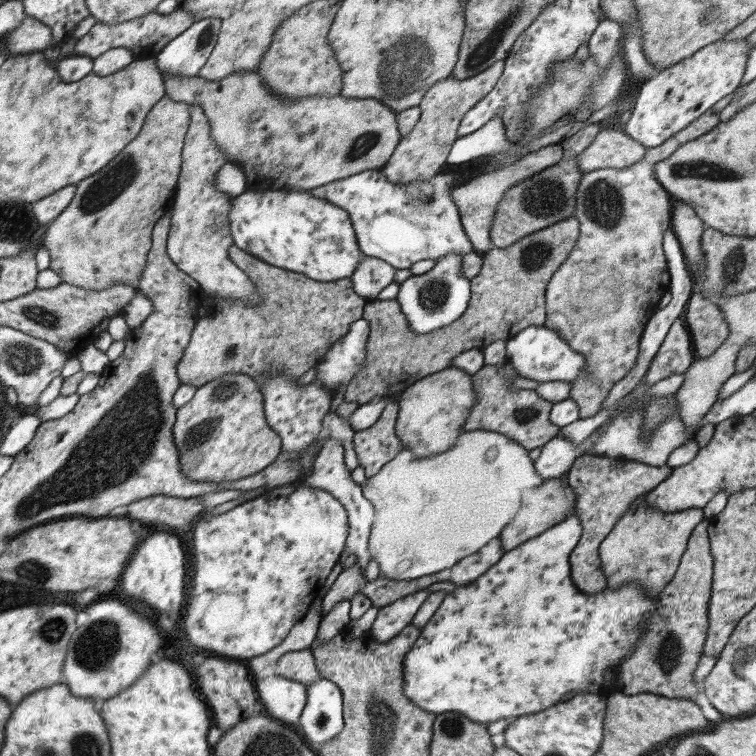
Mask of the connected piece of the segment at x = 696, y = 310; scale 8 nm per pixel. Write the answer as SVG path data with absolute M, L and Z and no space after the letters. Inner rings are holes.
M695 290L688 299L683 317L693 342L695 358L712 355L730 334L724 312L701 290Z

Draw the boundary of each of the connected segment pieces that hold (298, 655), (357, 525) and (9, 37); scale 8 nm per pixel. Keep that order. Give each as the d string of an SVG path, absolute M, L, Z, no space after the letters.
M310 648L284 654L276 662L274 675L283 676L306 685L323 678L322 674L318 672L315 656Z
M329 438L324 442L324 446L322 446L318 457L315 459L314 468L311 469L310 475L304 477L303 480L306 486L310 486L310 488L320 488L320 490L330 492L346 508L350 528L343 551L346 552L346 556L357 559L358 566L362 568L362 574L365 574L364 570L366 570L371 558L369 542L372 525L374 524L374 508L363 494L361 485L351 479L350 470L348 470L345 463L344 446L338 438Z
M26 15L22 23L5 34L2 39L7 54L27 54L48 48L52 32L40 20Z

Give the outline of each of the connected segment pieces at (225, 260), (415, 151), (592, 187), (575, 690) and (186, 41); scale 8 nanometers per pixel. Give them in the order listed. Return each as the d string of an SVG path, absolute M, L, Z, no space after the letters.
M191 105L191 121L182 150L182 165L172 203L171 226L167 253L174 264L190 275L202 288L209 304L216 299L234 299L246 305L258 305L262 298L255 292L248 276L230 260L228 248L234 244L230 232L229 213L233 196L218 190L213 181L228 163L227 156L210 137L210 121L200 105Z
M502 59L472 78L456 80L448 76L430 86L418 106L421 110L419 121L414 125L412 132L401 138L396 151L381 169L386 181L394 185L410 185L433 180L441 174L452 145L460 135L458 125L462 117L492 91L502 76L504 66L505 62Z
M733 94L722 98L702 113L685 129L670 136L666 142L648 149L641 162L622 169L600 169L586 172L576 194L576 211L580 234L570 256L550 277L546 291L545 326L556 331L570 347L586 358L584 371L570 382L570 399L577 402L580 418L590 418L602 410L608 392L622 377L632 371L639 355L642 332L649 318L656 312L660 299L669 293L671 276L663 250L666 230L671 228L672 196L655 178L656 162L669 158L678 147L692 138L706 134L720 123L720 112L730 104Z
M572 512L541 535L505 551L484 578L445 594L440 608L406 653L403 662L406 697L435 715L456 712L486 724L534 714L582 692L608 697L610 693L604 691L608 674L617 673L627 656L634 654L636 644L645 638L648 618L660 608L660 601L646 595L636 581L624 581L616 589L607 586L597 597L582 592L573 583L569 560L582 531L578 514Z
M216 17L196 21L174 40L170 40L156 54L155 61L161 74L180 77L198 75L213 52L223 22Z

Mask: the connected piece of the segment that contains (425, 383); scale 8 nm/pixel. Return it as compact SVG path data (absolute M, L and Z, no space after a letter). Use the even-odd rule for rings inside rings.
M454 366L418 379L397 396L396 436L400 438L404 449L410 450L416 458L426 458L452 448L460 434L464 434L466 418L478 402L472 375Z

